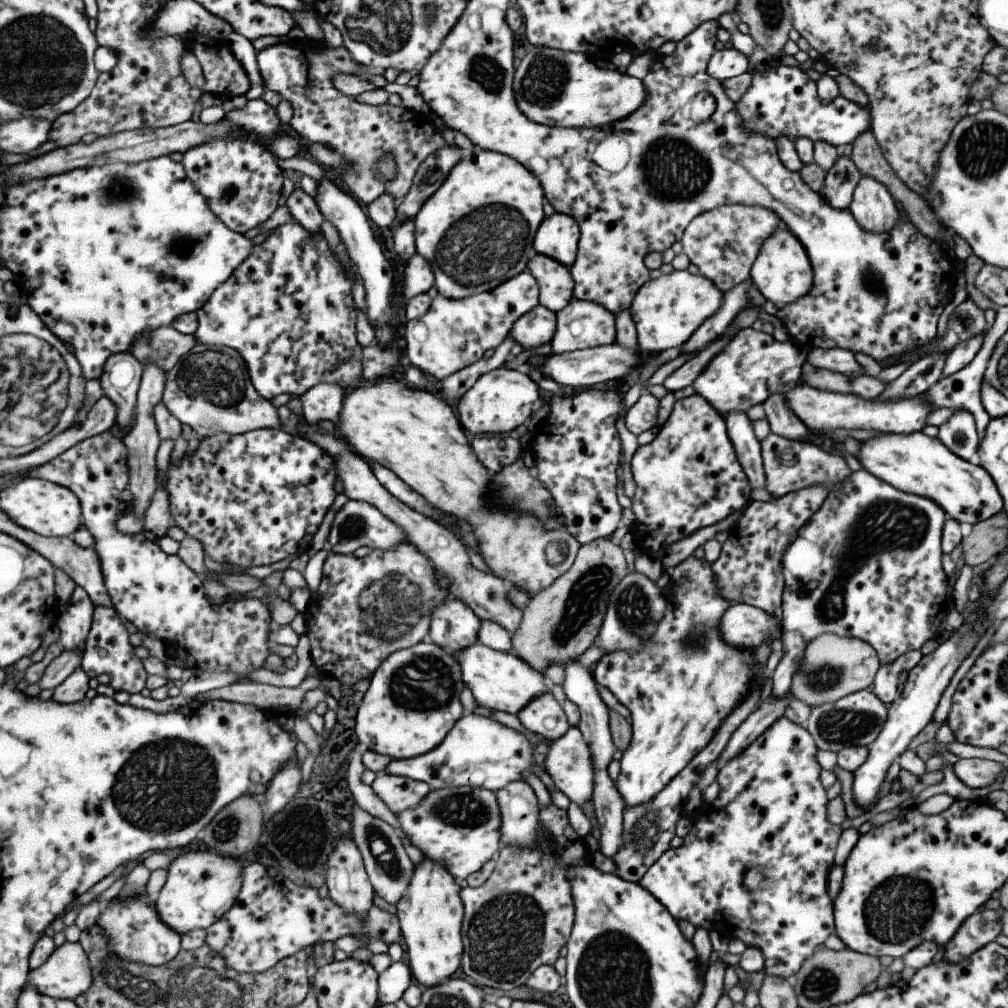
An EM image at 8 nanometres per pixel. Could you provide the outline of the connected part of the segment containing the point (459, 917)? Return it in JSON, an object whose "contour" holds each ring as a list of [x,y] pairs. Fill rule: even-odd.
{"contour":[[[424,856],[420,863],[414,864],[405,895],[395,904],[405,960],[411,968],[414,981],[422,988],[440,983],[442,978],[450,978],[461,966],[464,907],[460,891],[460,886],[445,865]]]}

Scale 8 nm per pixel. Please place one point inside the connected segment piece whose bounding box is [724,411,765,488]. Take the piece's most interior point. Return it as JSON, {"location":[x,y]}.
{"location":[740,430]}

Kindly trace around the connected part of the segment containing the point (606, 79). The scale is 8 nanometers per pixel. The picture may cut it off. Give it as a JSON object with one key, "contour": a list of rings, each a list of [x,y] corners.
{"contour":[[[534,47],[515,68],[513,91],[518,108],[535,123],[548,127],[598,128],[615,123],[635,113],[646,100],[645,80],[614,68],[601,68],[583,52],[564,52],[550,47]]]}

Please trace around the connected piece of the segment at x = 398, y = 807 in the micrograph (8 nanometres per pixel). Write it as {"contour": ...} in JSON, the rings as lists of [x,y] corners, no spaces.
{"contour":[[[377,773],[371,784],[374,794],[398,816],[403,810],[416,808],[431,791],[424,781],[415,781],[408,777]]]}

